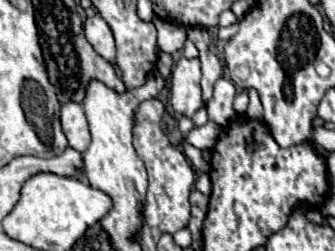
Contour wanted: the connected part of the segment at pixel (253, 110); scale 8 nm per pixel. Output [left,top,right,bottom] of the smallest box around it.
[247,90,263,120]

